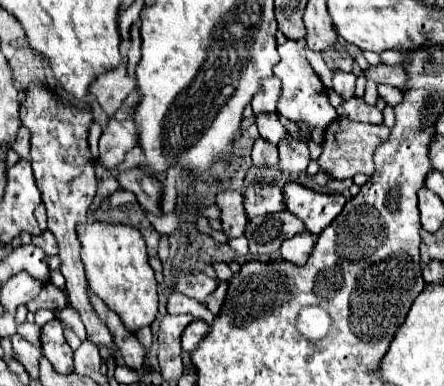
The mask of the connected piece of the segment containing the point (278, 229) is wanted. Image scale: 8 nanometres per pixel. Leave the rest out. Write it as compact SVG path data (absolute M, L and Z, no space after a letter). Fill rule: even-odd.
M291 212L263 214L247 222L245 238L249 240L251 254L271 254L277 252L285 238L301 234L305 224Z

